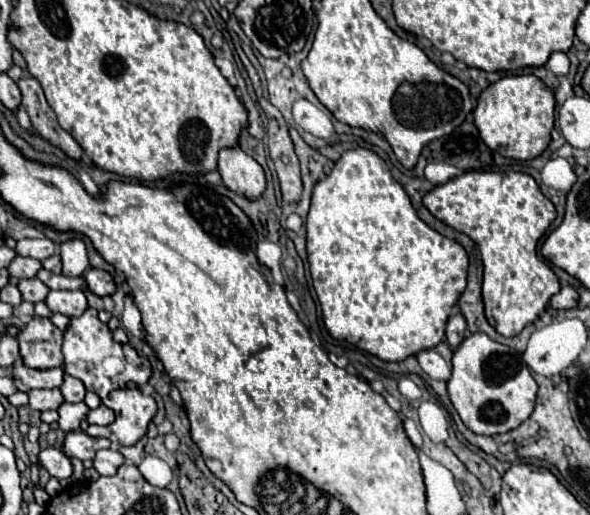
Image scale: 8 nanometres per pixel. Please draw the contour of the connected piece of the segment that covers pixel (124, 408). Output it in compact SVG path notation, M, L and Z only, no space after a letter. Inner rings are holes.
M137 388L115 390L107 400L103 400L103 404L115 412L115 422L109 426L90 425L86 432L91 436L109 438L121 446L137 444L147 434L147 426L157 414L155 400L141 394Z

